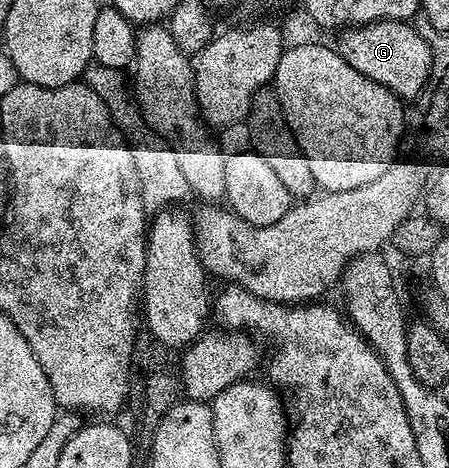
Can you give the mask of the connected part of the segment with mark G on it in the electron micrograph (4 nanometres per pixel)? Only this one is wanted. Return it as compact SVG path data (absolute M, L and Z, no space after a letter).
M382 19L376 23L367 23L364 27L349 27L338 32L337 50L357 73L365 73L369 81L377 81L385 89L389 89L400 101L415 99L423 91L427 79L432 78L431 50L417 33L410 22L402 19Z

